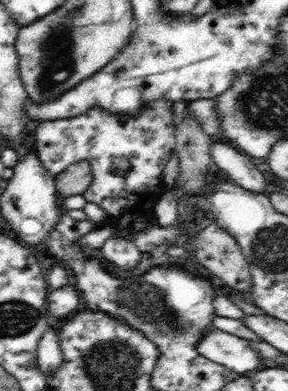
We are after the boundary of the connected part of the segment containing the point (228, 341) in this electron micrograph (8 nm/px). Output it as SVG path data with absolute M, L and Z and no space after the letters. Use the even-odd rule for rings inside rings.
M215 328L201 338L197 351L210 361L238 375L256 373L263 360L260 353L252 349L248 340Z

